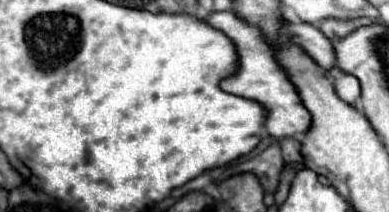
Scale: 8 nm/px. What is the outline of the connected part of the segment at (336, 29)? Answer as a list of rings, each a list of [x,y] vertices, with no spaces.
[[[357,18],[357,20],[345,20],[345,22],[341,22],[341,20],[325,20],[325,22],[321,22],[319,30],[331,42],[339,42],[347,34],[351,34],[353,30],[357,30],[361,26],[371,26],[371,24],[373,24],[373,20],[369,20],[369,18]]]

